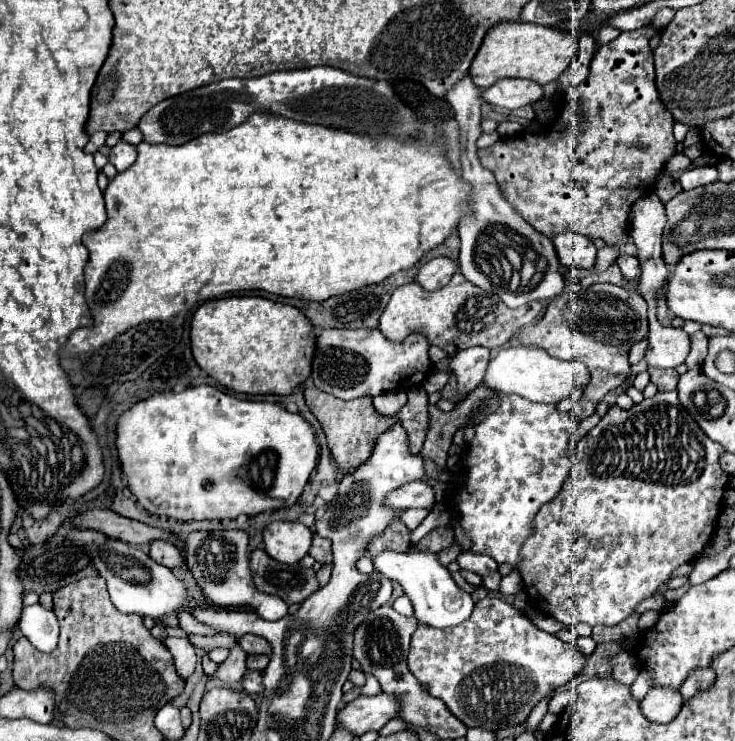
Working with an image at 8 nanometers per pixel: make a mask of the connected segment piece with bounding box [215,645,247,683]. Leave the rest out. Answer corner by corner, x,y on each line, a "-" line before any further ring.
237,645
237,647
233,647
231,649
231,653
229,653
229,657
221,663
221,667
215,671
215,675
219,677
219,679
227,679
227,683
235,683
235,681
239,681
241,677
243,677
243,673
245,673
245,657
247,657
247,653

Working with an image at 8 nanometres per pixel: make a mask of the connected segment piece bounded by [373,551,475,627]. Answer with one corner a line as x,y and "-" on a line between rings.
381,551
373,557
373,565
383,577
399,581
405,595
413,603
415,617
417,617
419,623
425,623
425,625
431,625
431,627
455,627
455,625
459,625
459,623
463,623
471,617
473,607
475,607
471,595
457,587
457,583
449,575
447,567
443,567
437,561
437,555
427,553
427,551
423,551
423,553

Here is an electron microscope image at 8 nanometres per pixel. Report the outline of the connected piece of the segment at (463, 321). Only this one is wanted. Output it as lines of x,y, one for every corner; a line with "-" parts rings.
455,273
451,281
437,291
425,291
417,283
407,283
395,289
379,319
379,331
389,341
403,341
411,333
419,333
429,345
437,345
447,355
455,355
473,345
487,349
505,345
515,333
533,323
539,311
539,301
531,301
519,309
509,309
497,295
475,287
461,273

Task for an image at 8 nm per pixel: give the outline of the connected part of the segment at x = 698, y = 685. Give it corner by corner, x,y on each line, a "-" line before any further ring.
697,667
693,673
689,673
689,677
679,687
679,691
681,691
681,695
685,699
689,699
689,697
693,697
695,691
707,689
713,681
715,681
715,673
709,667
705,667
705,669
703,667

